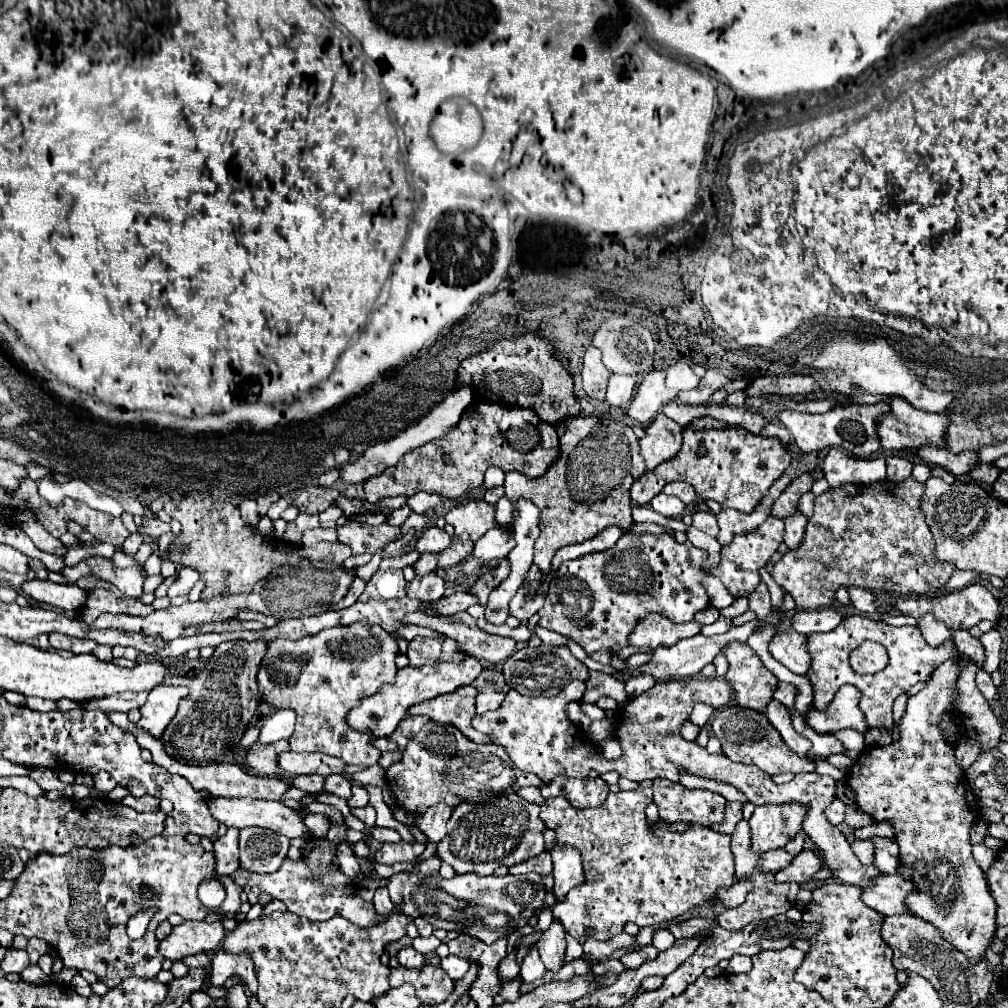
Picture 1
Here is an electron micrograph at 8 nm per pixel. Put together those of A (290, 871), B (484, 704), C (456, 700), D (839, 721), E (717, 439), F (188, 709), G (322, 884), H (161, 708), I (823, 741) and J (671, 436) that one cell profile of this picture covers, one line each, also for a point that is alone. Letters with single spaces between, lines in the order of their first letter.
A G
B
C
D
E
F
H
I
J

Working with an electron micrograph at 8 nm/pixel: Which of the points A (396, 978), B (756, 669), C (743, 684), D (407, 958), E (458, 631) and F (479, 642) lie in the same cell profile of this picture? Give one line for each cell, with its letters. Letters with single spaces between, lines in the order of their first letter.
A
B C
D
E F

